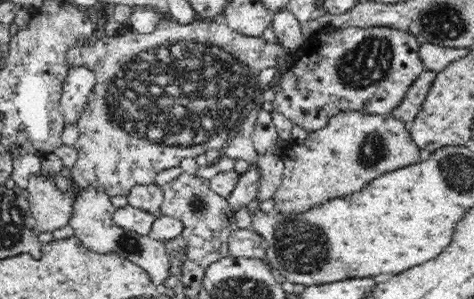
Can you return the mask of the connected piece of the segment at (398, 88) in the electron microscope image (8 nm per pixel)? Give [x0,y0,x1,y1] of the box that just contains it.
[272,27,426,132]

